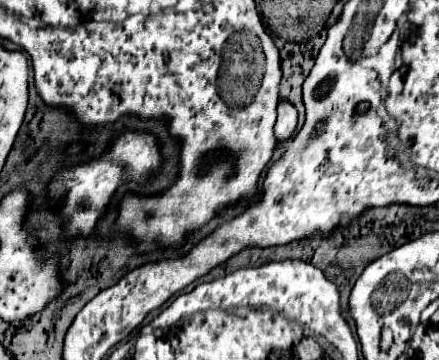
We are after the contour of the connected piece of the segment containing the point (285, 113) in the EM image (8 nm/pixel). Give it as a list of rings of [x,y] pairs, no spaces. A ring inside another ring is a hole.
[[[279,99],[277,105],[277,125],[275,125],[275,137],[279,141],[289,139],[297,129],[297,109],[289,99]]]

